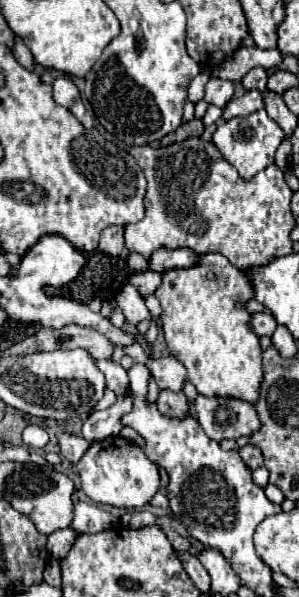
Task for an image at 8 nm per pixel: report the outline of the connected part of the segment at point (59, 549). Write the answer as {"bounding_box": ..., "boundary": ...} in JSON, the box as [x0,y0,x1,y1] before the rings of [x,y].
{"bounding_box":[47,527,77,559],"boundary":[[[73,527],[59,529],[59,531],[55,531],[55,533],[49,535],[49,539],[47,539],[47,551],[55,559],[63,559],[67,555],[67,551],[71,549],[75,537],[77,537],[77,531]]]}

